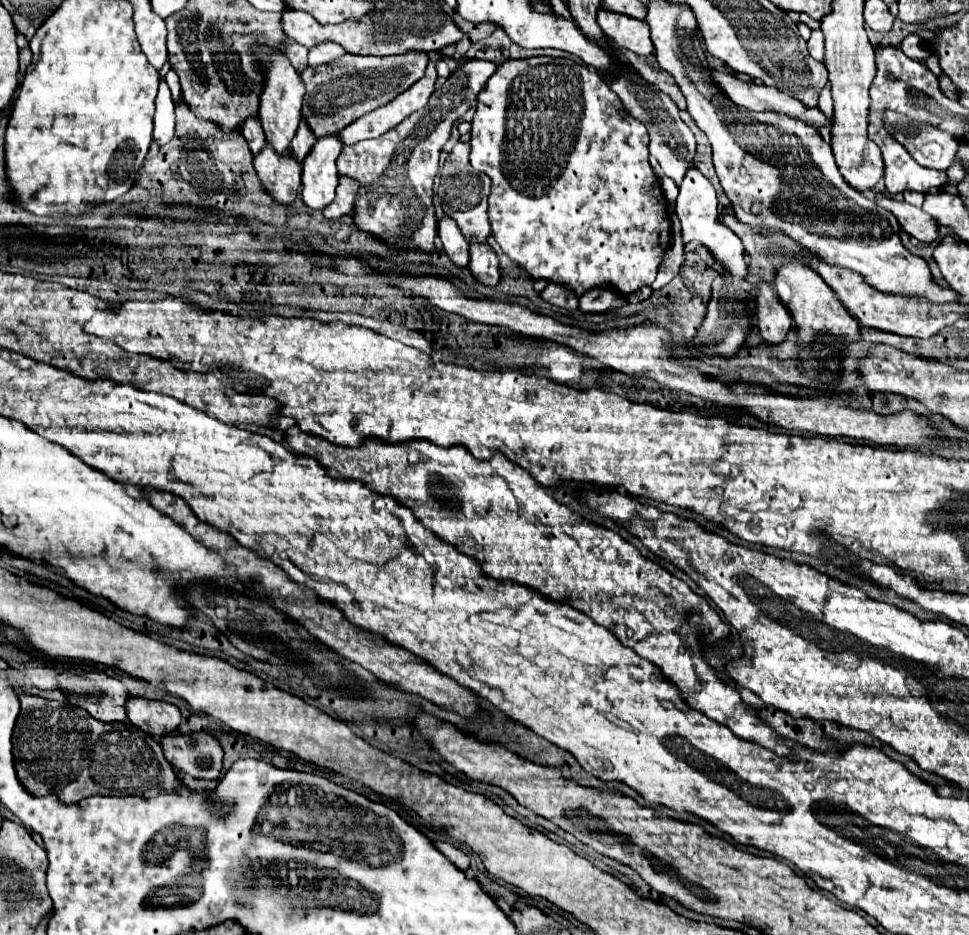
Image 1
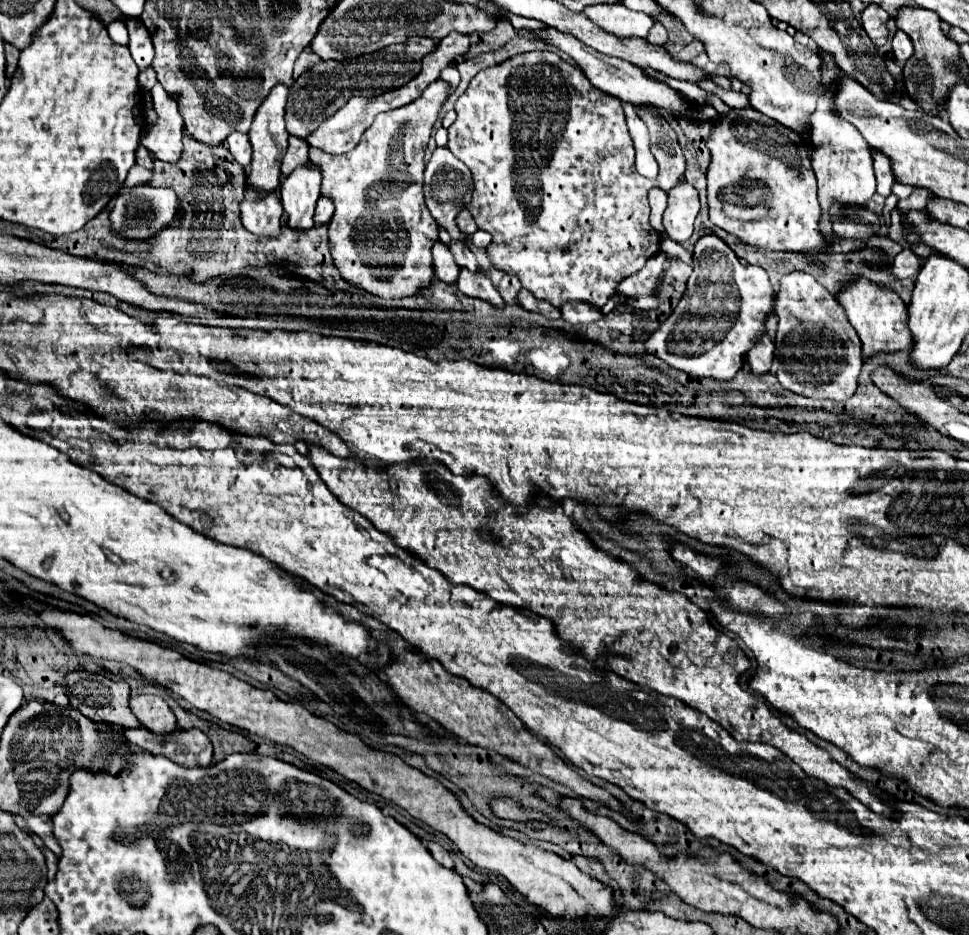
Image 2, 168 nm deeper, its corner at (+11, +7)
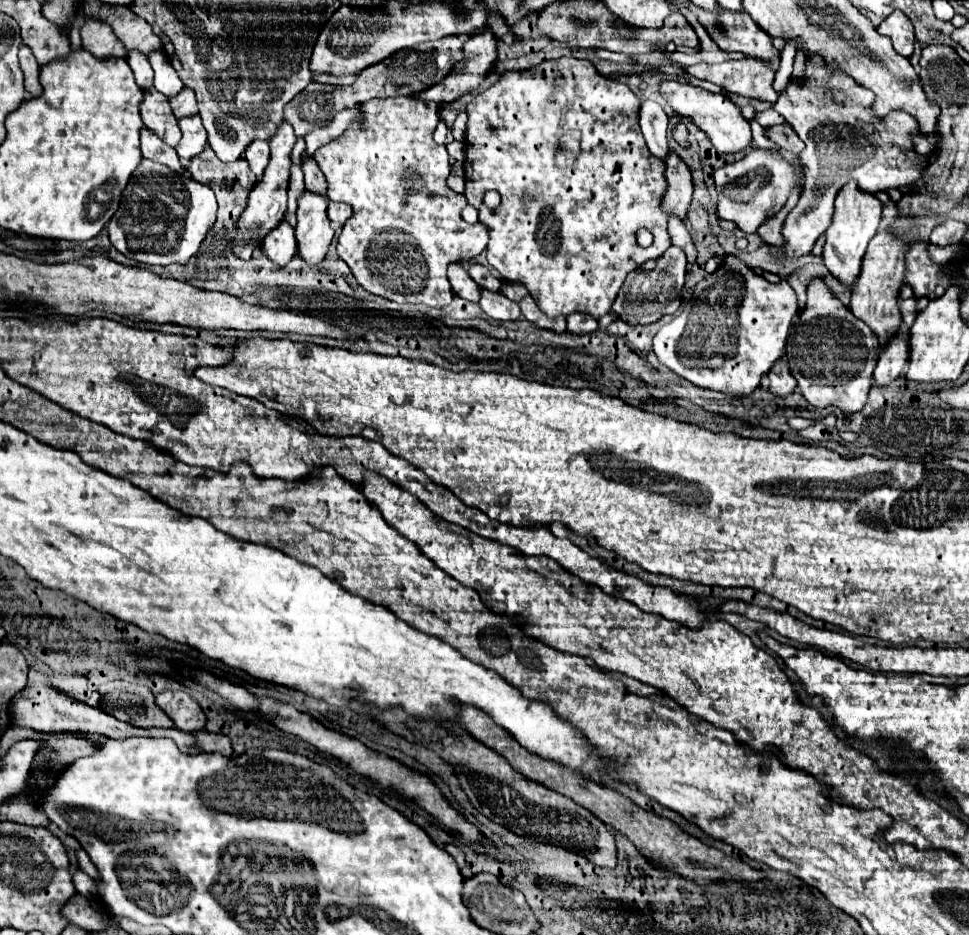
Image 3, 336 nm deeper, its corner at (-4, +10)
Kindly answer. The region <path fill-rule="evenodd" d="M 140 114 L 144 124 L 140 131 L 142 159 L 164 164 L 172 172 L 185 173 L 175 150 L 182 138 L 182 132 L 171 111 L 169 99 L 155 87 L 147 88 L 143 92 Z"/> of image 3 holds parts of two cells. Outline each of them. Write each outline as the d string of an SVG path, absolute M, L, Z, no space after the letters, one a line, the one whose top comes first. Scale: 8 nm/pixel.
M155 87L147 88L143 92L140 114L144 127L153 131L167 146L175 148L182 138L178 120L171 111L169 99L166 99Z
M147 127L140 131L140 150L142 159L148 159L158 164L164 164L172 172L185 173L175 148L167 146L159 136Z

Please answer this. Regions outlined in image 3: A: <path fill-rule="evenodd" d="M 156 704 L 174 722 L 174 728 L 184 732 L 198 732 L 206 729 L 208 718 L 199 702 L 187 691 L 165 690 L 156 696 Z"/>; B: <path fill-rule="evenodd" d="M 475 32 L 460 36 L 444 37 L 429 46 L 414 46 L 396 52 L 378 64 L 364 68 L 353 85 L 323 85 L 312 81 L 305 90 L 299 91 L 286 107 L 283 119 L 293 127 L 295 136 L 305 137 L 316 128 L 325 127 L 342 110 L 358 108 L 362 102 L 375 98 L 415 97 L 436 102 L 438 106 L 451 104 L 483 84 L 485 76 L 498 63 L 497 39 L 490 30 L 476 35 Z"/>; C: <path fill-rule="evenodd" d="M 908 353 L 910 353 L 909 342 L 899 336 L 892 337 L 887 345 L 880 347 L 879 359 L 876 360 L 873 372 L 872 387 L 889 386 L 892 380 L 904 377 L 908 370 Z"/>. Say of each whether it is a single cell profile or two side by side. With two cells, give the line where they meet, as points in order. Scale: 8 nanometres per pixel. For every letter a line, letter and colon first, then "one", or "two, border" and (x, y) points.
A: one
B: two, border (470, 36), (463, 41), (463, 57), (440, 81), (418, 92), (415, 96)
C: one

